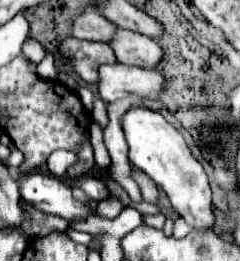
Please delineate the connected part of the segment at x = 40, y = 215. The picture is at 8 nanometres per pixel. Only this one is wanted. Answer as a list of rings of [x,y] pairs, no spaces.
[[[20,199],[21,207],[25,211],[25,215],[29,217],[21,226],[21,229],[31,237],[45,237],[54,230],[66,231],[69,228],[69,222],[62,217],[50,215],[35,209],[33,205]]]

